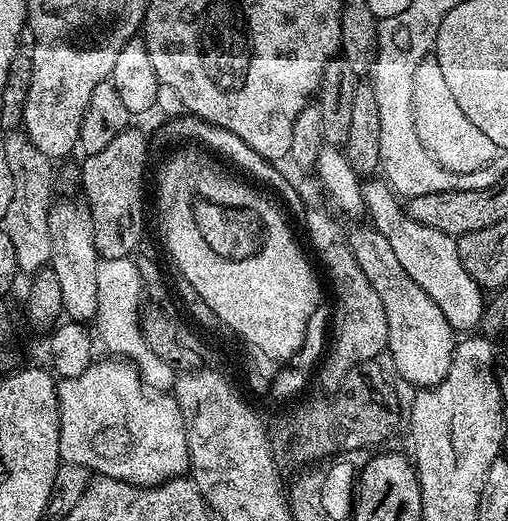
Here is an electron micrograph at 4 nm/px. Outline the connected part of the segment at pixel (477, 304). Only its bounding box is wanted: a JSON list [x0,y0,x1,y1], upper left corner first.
[361,178,485,332]

